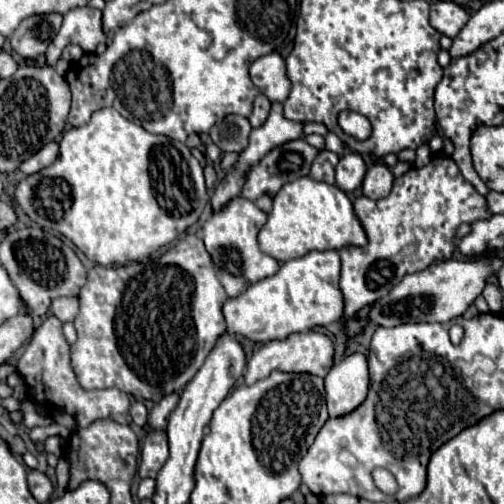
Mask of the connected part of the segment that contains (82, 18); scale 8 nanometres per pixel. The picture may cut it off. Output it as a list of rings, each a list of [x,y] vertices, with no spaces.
[[[79,6],[65,14],[59,34],[53,38],[51,46],[45,52],[45,64],[55,66],[61,58],[61,52],[67,44],[77,44],[85,52],[95,52],[99,42],[107,40],[107,34],[101,28],[101,10],[91,6]]]

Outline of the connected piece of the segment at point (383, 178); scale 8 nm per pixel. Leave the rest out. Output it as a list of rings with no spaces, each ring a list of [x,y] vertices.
[[[373,164],[367,174],[365,174],[365,180],[363,180],[363,194],[371,200],[379,200],[379,198],[385,198],[389,192],[391,192],[391,186],[393,186],[393,174],[391,170],[385,166],[385,164]]]

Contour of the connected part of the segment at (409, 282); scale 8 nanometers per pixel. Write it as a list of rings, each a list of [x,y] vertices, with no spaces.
[[[499,258],[489,260],[443,260],[437,264],[431,264],[429,268],[405,274],[399,284],[391,288],[391,292],[383,298],[379,298],[369,314],[369,324],[393,328],[407,322],[449,322],[453,318],[463,316],[463,312],[469,308],[469,304],[483,292],[487,284],[487,276],[495,274],[503,262]]]

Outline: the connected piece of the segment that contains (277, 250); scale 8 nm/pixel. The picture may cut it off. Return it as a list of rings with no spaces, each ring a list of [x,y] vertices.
[[[311,176],[287,182],[273,196],[273,210],[267,224],[259,230],[259,248],[279,262],[301,258],[311,250],[331,250],[343,246],[365,246],[367,236],[355,218],[353,204],[337,186],[317,182]]]

